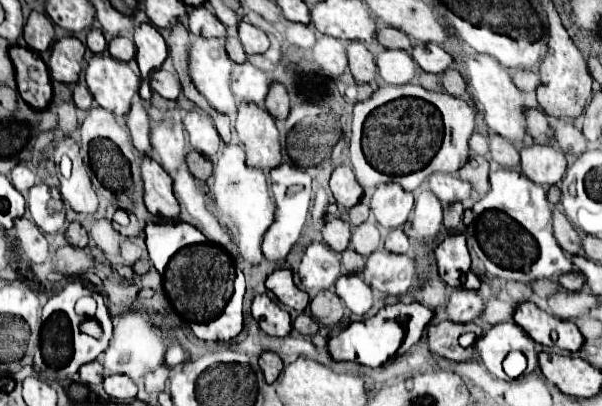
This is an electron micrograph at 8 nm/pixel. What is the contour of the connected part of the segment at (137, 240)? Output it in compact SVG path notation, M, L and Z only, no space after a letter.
M144 236L127 238L120 244L121 256L125 265L132 267L140 259L149 258Z

